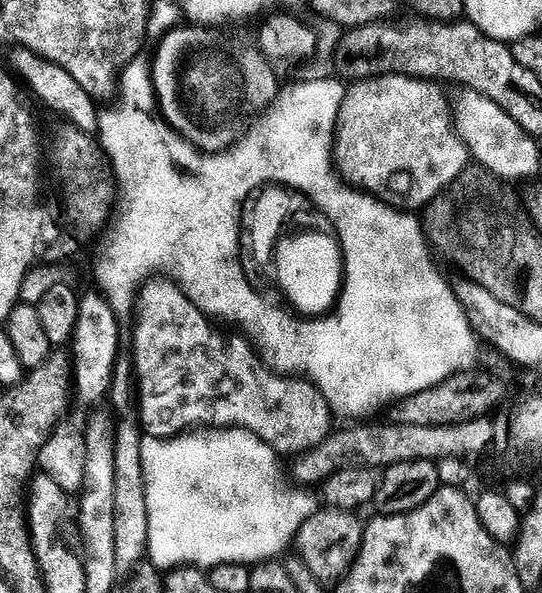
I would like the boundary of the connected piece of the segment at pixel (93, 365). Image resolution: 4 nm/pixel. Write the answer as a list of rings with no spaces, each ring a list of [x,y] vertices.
[[[94,293],[80,302],[71,351],[74,355],[75,395],[87,405],[95,405],[110,394],[115,362],[121,348],[119,325],[121,325],[120,320],[102,296]]]

